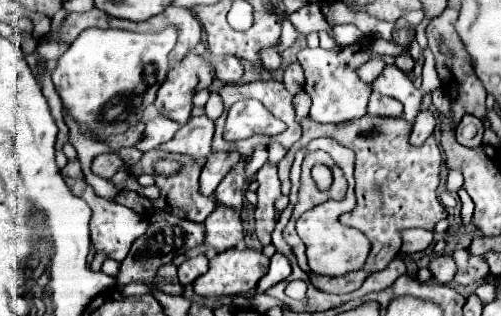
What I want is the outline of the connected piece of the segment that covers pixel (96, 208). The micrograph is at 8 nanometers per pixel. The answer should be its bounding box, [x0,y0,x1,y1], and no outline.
[65,179,147,261]

